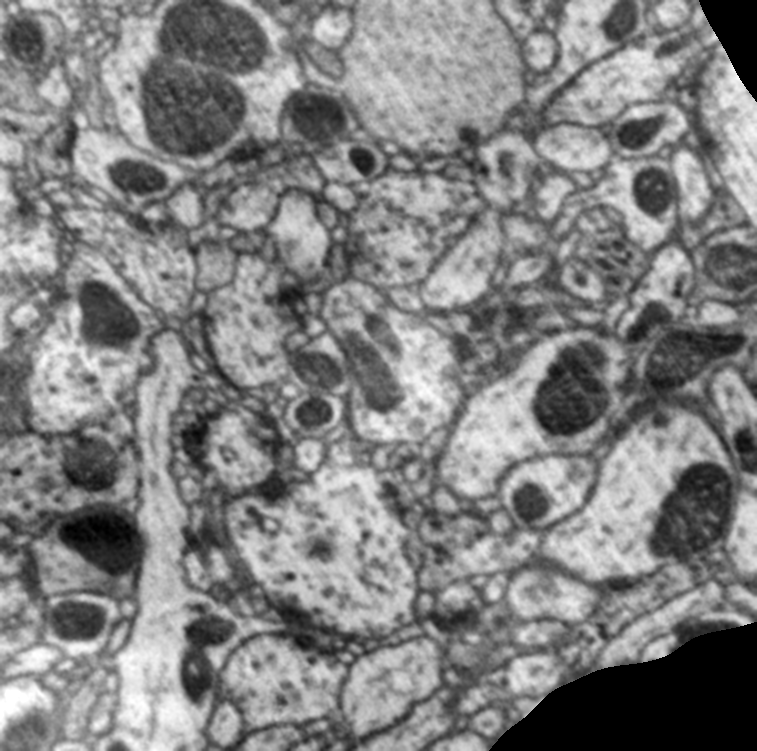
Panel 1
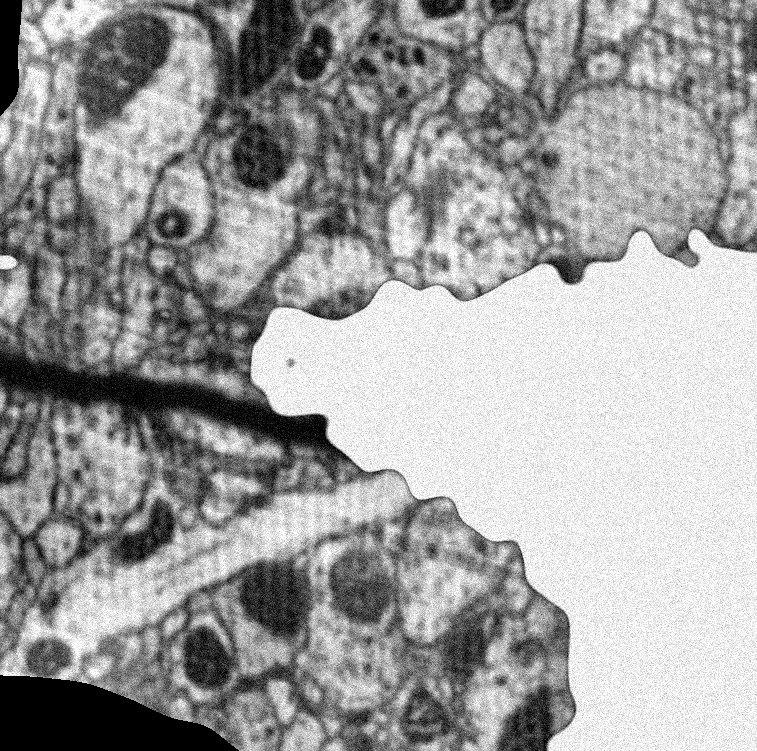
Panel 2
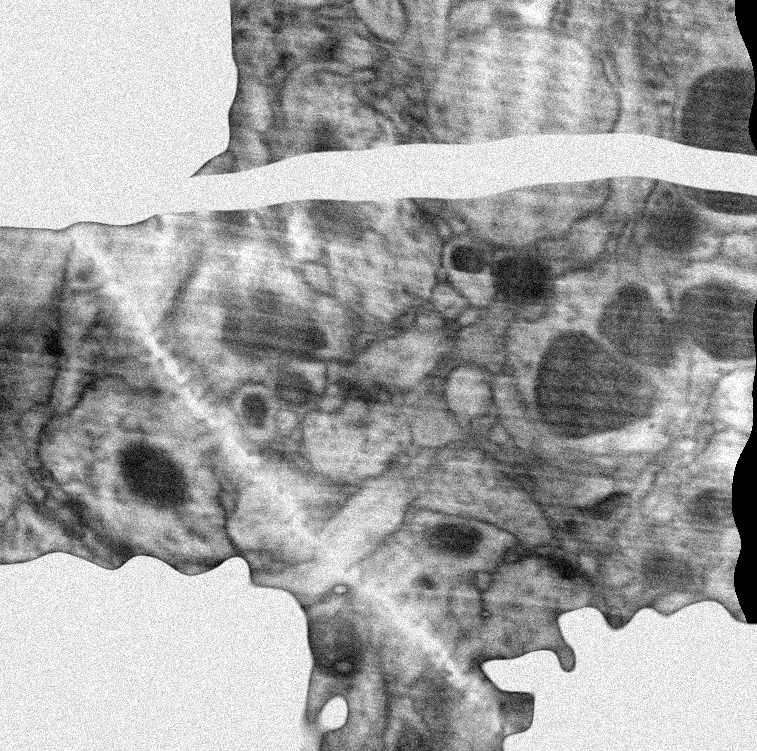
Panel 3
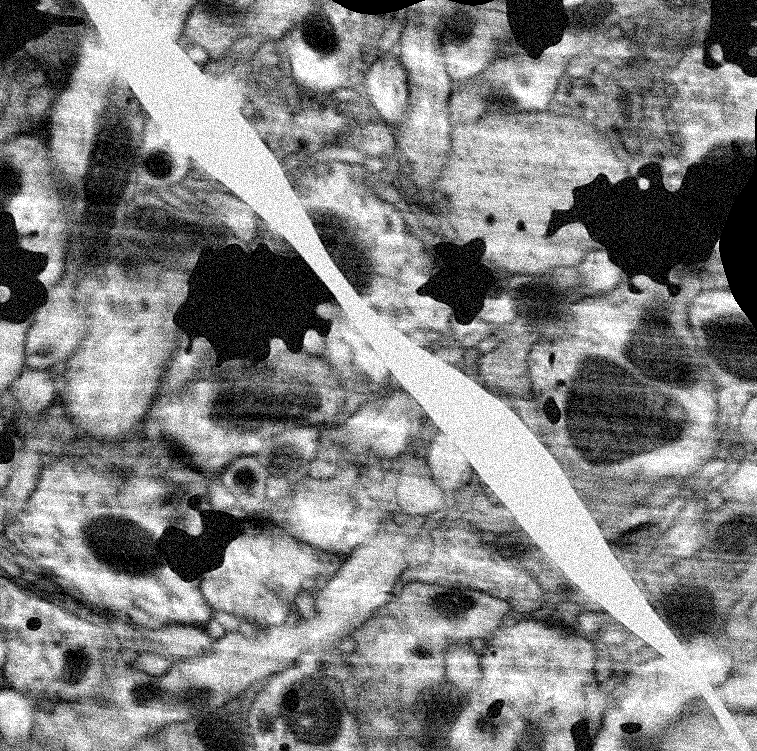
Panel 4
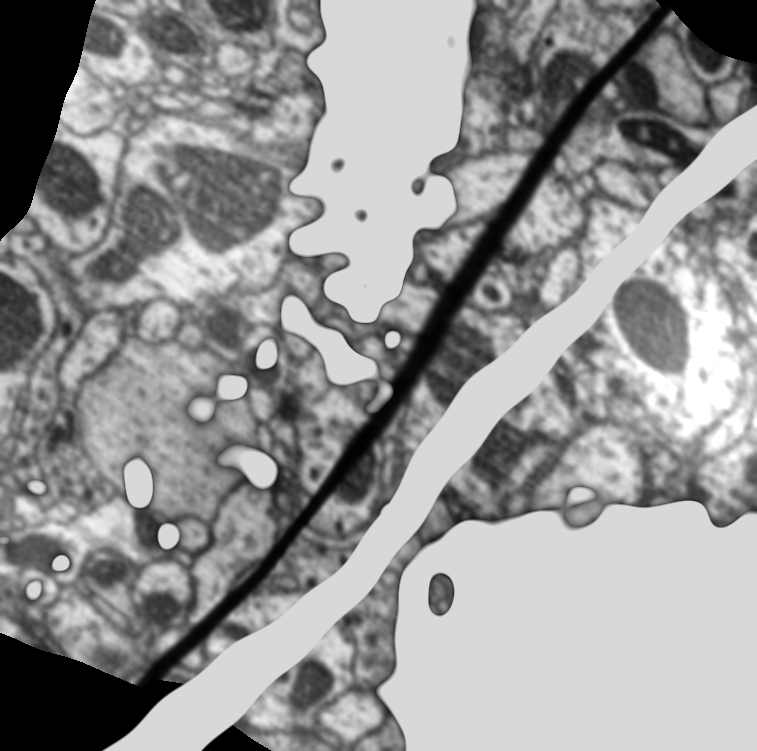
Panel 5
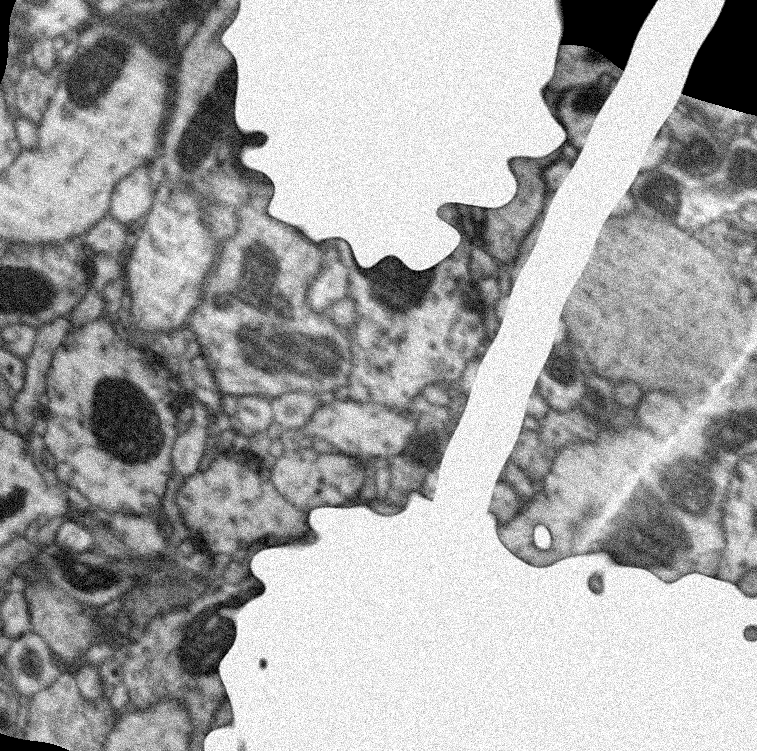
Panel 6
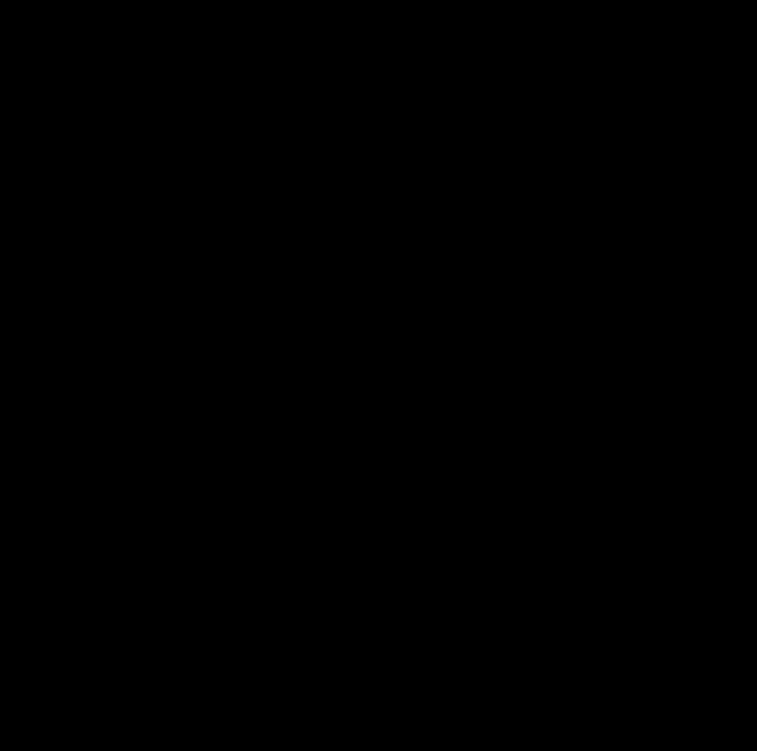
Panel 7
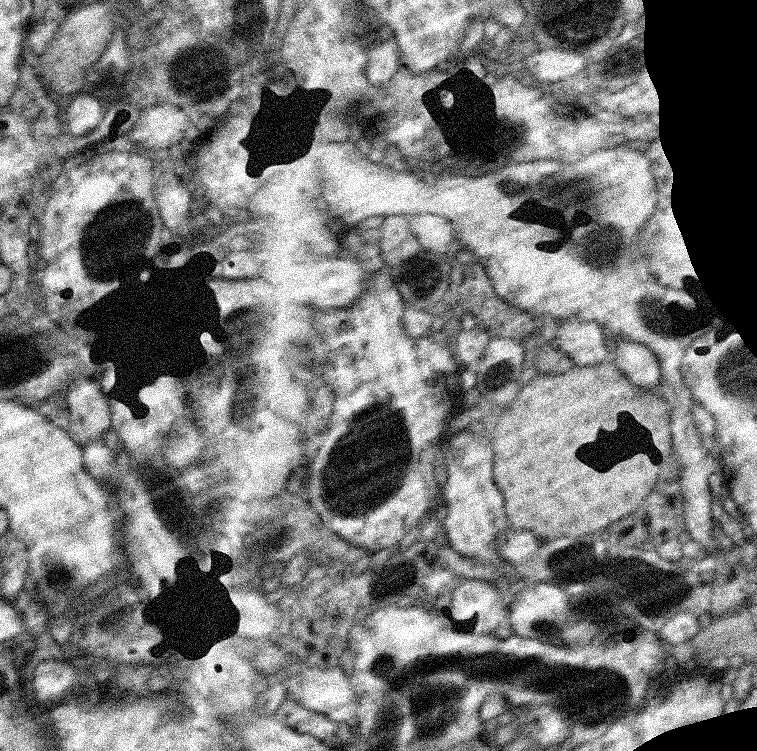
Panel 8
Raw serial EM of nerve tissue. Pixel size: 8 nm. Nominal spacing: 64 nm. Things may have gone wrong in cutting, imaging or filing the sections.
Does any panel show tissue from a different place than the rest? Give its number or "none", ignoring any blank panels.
none

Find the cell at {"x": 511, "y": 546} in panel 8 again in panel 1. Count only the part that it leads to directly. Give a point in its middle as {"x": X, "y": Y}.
{"x": 539, "y": 51}

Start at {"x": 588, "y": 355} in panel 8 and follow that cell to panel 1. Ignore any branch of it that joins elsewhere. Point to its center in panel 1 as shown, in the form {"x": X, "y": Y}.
{"x": 330, "y": 28}

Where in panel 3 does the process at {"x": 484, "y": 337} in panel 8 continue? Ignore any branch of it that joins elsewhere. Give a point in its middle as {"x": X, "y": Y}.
{"x": 449, "y": 303}

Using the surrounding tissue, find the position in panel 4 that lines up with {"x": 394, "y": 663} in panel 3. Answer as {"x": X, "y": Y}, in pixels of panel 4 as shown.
{"x": 371, "y": 725}

